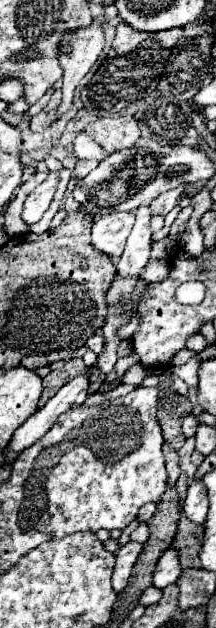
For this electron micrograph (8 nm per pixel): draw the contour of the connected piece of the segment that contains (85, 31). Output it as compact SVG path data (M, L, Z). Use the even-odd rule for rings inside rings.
M92 22L92 26L76 30L74 44L66 48L66 52L60 52L60 66L64 68L62 76L62 102L58 106L56 118L64 116L72 104L74 88L80 84L80 80L88 74L88 70L98 60L100 52L104 48L104 32L98 22Z

